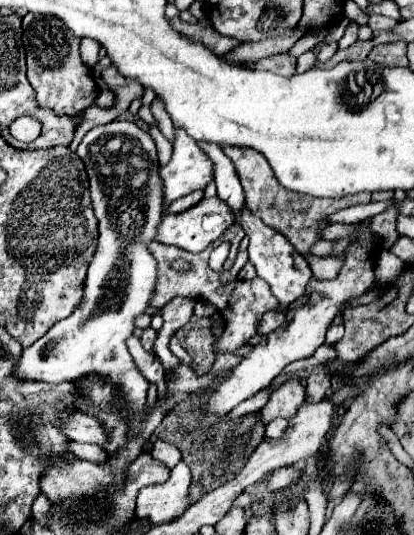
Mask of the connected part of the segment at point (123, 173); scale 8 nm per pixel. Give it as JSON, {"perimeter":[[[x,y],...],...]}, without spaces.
{"perimeter":[[[113,121],[91,129],[79,143],[77,155],[85,163],[91,183],[93,211],[99,221],[97,251],[89,263],[81,303],[69,317],[57,321],[41,339],[37,339],[31,347],[23,349],[23,361],[17,367],[17,375],[21,379],[37,379],[49,383],[75,381],[85,375],[103,377],[111,385],[115,385],[117,391],[125,395],[121,399],[125,427],[133,435],[139,435],[145,425],[145,395],[149,383],[137,369],[125,343],[135,331],[135,319],[151,307],[151,299],[157,285],[157,259],[149,251],[149,243],[153,243],[157,237],[157,227],[161,223],[165,209],[163,181],[159,175],[159,161],[157,161],[157,145],[153,137],[145,129],[137,127],[133,121]]]}

